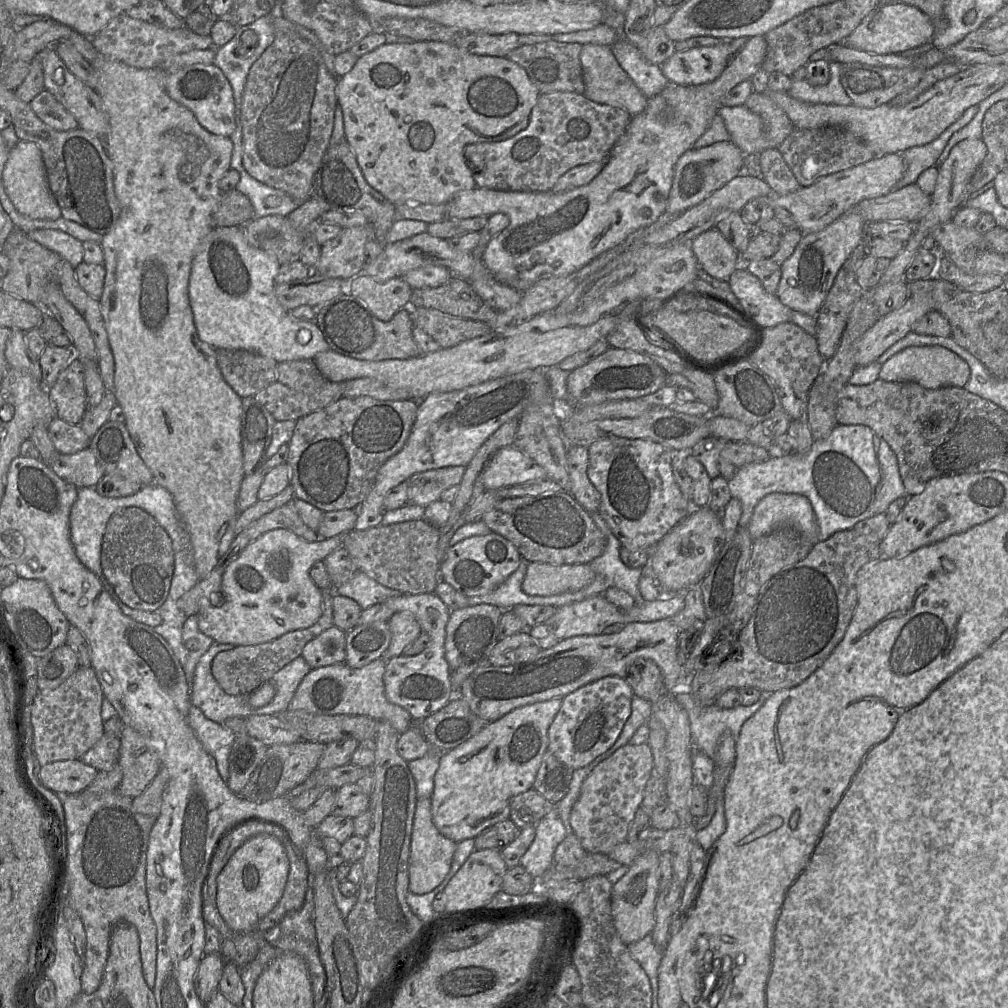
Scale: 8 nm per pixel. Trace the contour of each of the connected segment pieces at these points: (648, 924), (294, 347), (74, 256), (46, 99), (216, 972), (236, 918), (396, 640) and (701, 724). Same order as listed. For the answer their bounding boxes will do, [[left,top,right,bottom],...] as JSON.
[[611,850,660,945],[189,226,329,363],[28,229,83,268],[30,90,79,131],[194,953,225,1004],[216,834,289,932],[384,612,422,661],[676,688,770,760]]

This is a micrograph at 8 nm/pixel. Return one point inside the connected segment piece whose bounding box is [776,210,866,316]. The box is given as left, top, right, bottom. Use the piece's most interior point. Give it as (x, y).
(807, 276)

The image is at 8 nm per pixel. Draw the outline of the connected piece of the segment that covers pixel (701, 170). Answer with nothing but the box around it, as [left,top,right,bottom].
[666,140,745,214]

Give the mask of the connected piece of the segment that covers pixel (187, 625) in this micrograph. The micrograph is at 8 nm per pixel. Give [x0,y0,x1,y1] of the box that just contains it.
[182,615,214,701]

